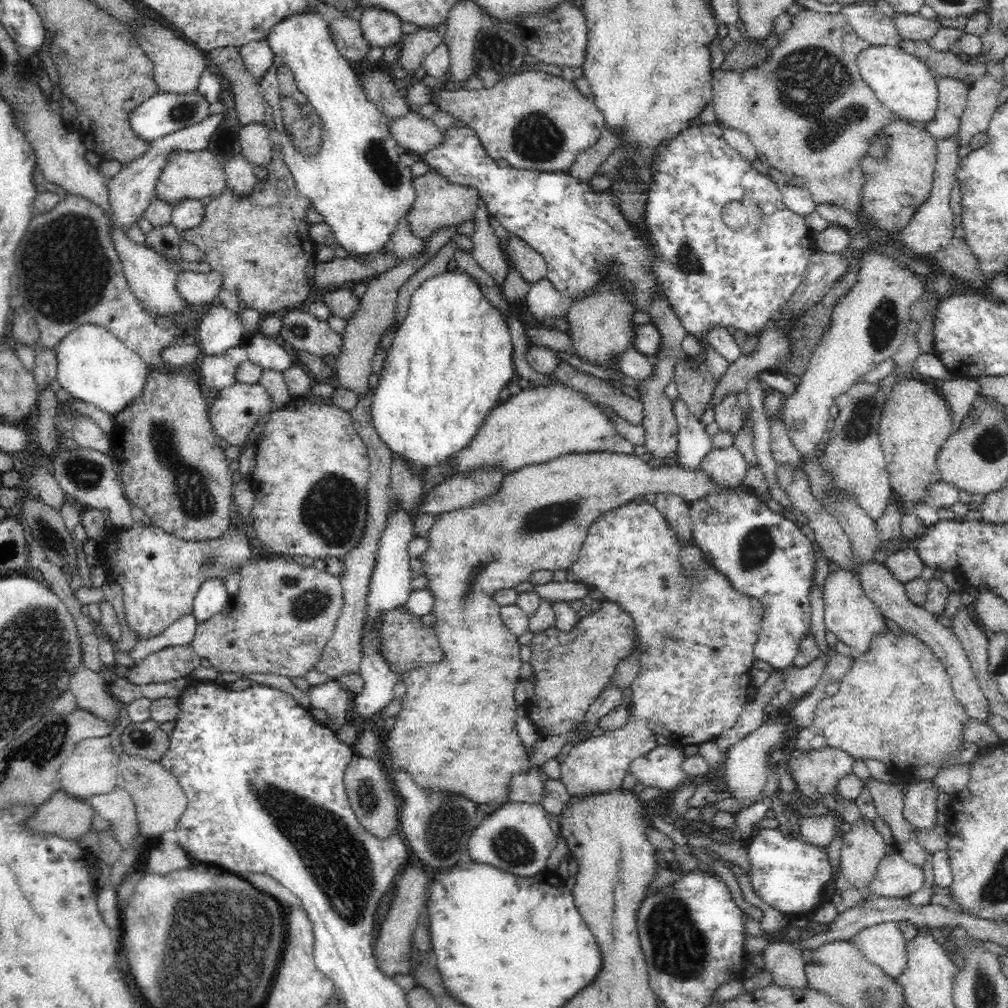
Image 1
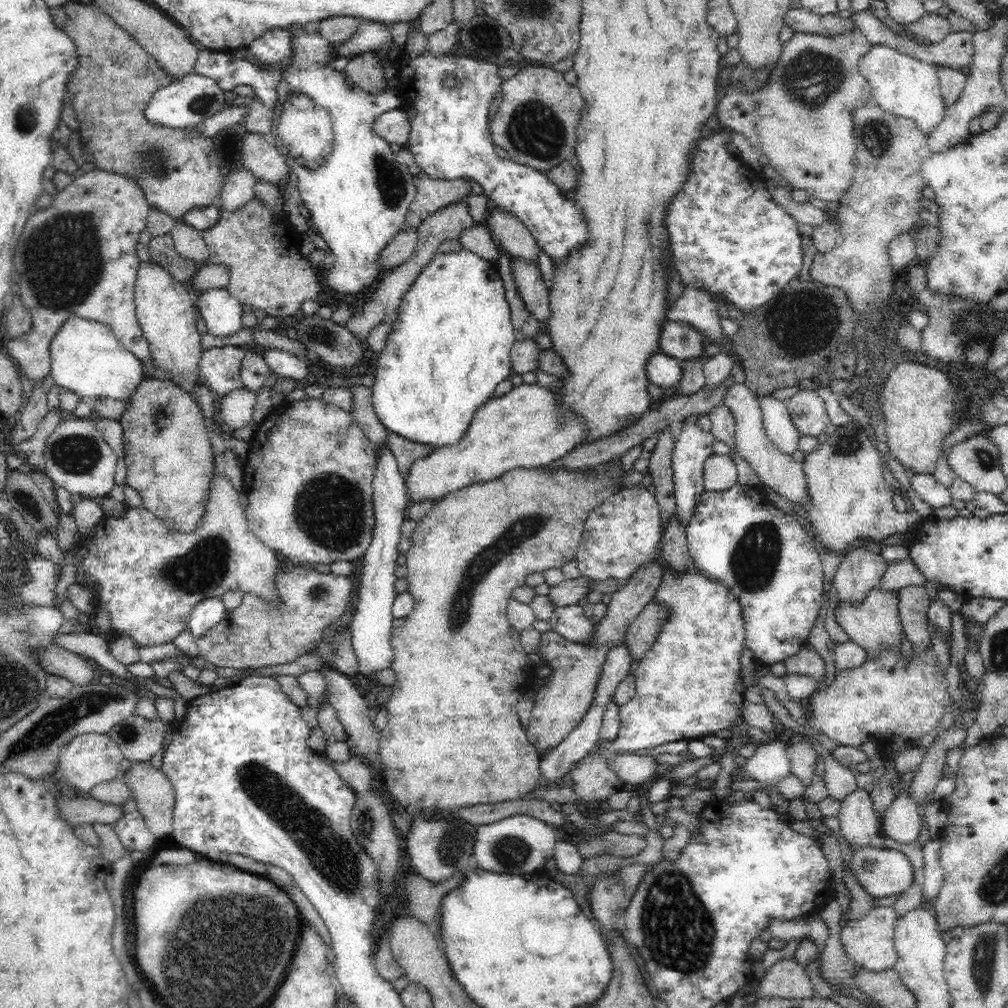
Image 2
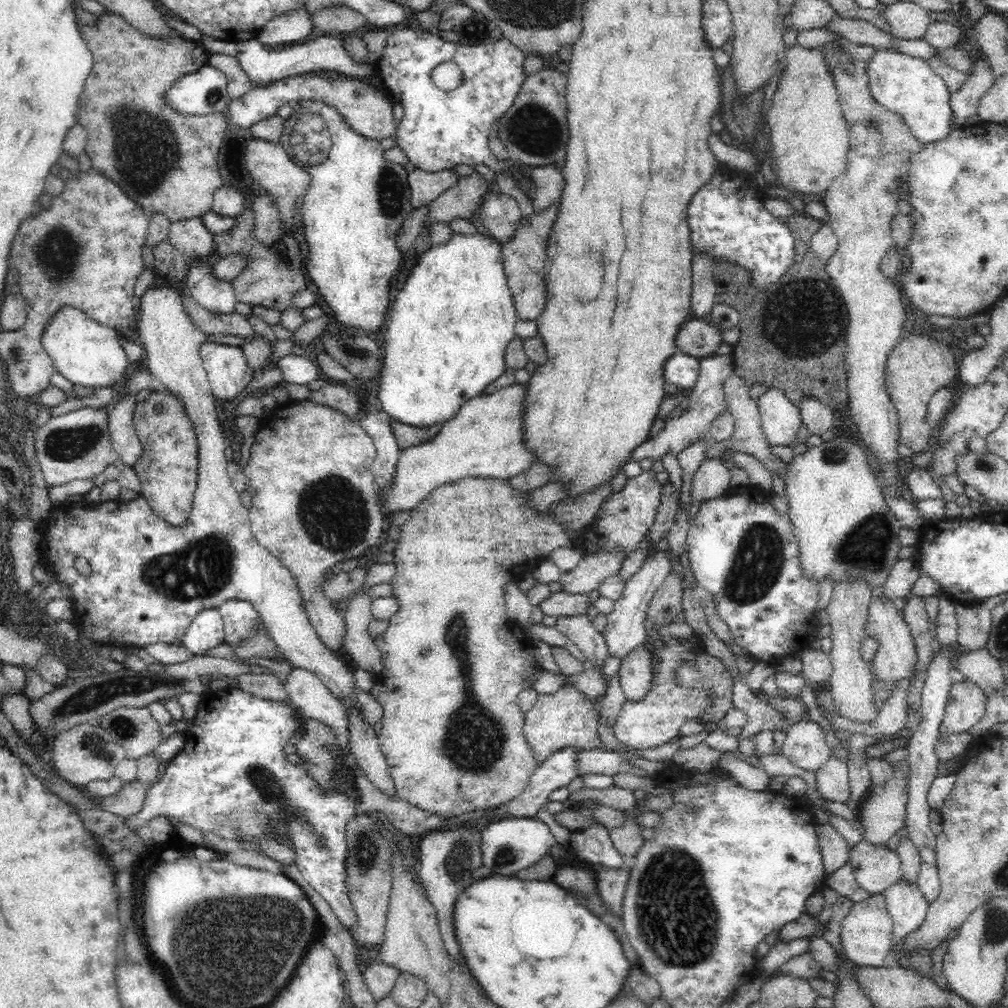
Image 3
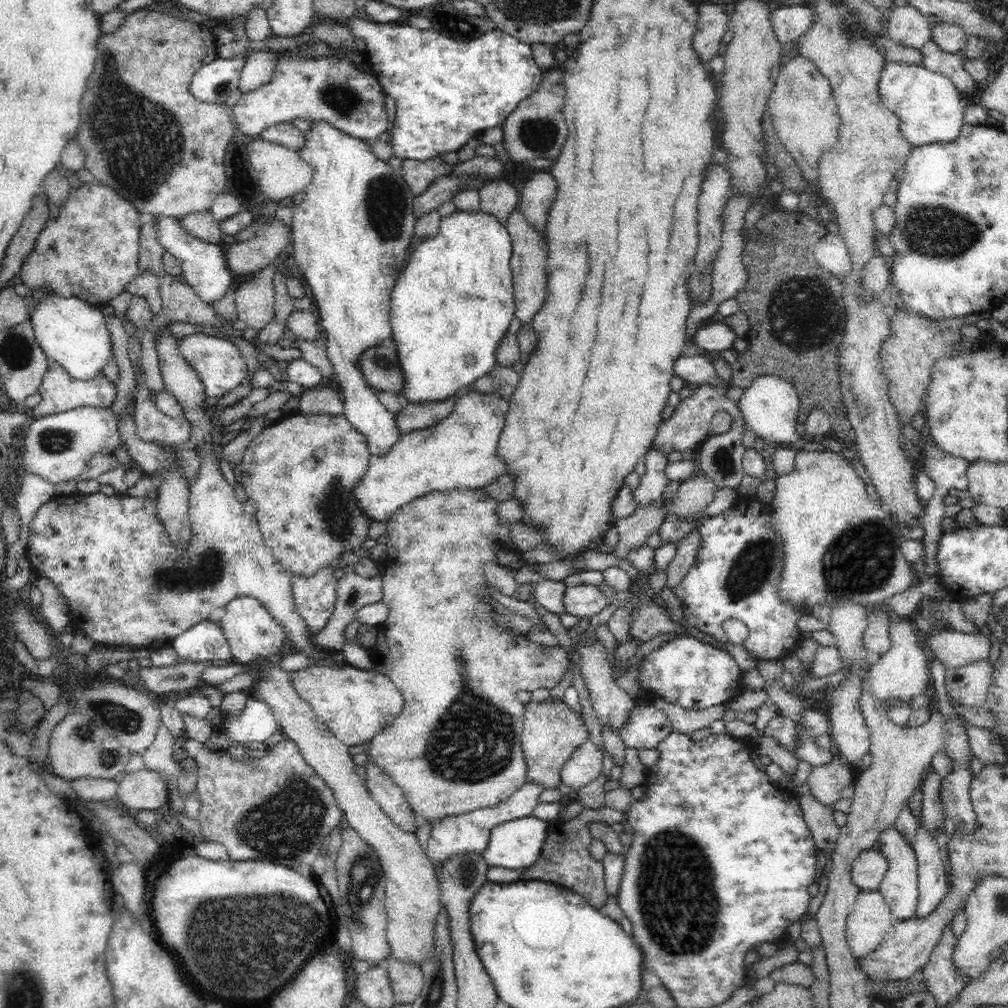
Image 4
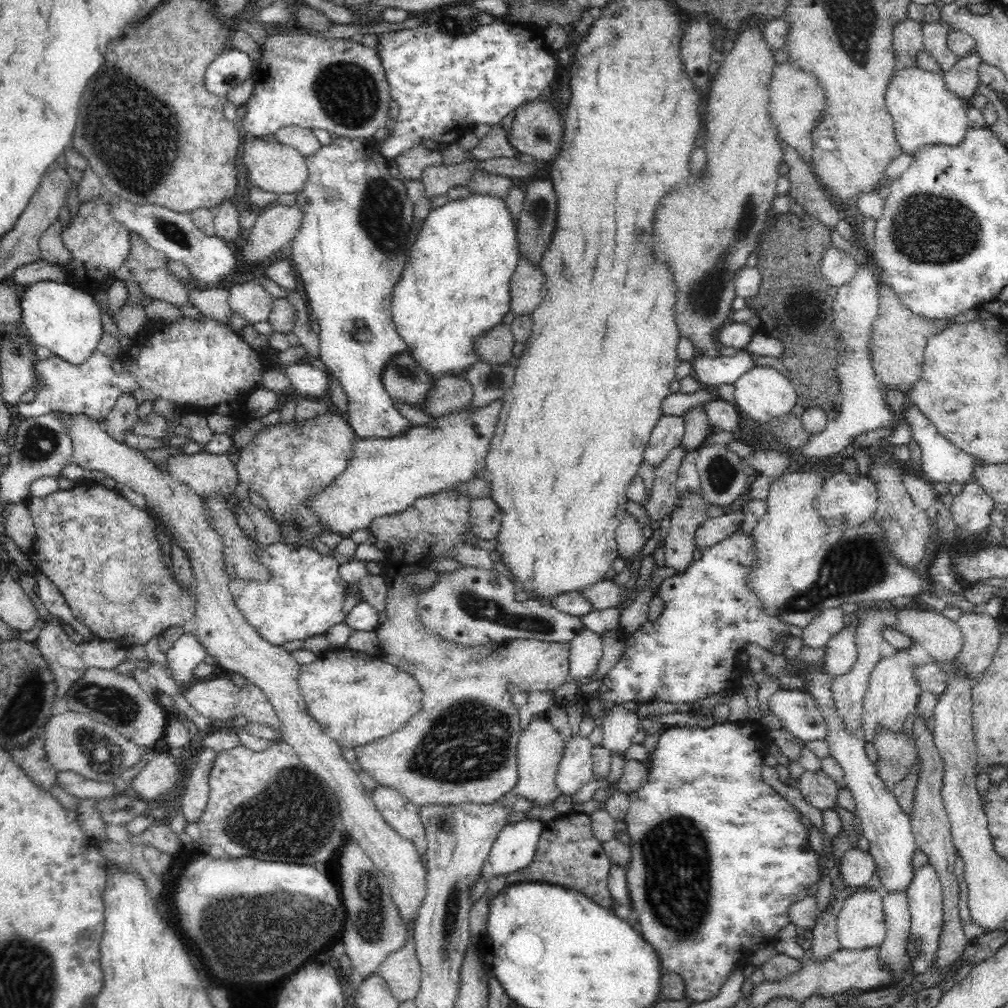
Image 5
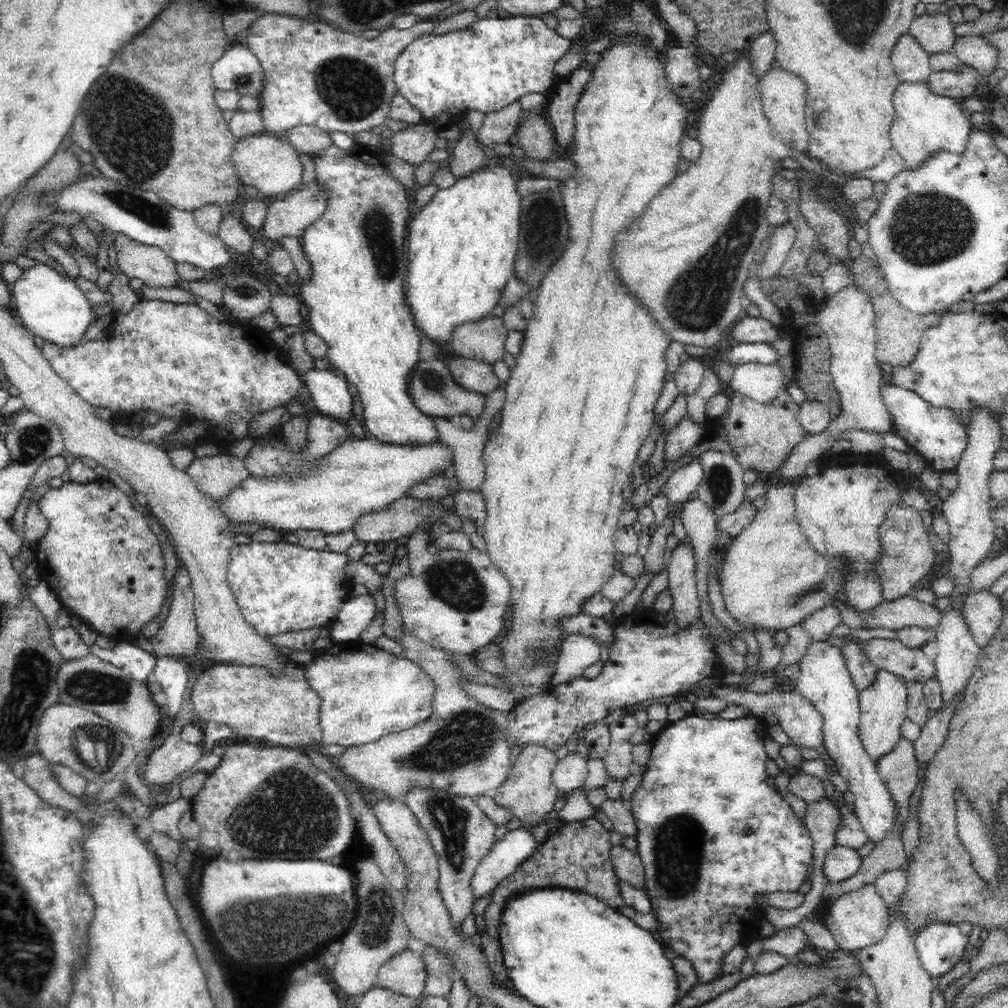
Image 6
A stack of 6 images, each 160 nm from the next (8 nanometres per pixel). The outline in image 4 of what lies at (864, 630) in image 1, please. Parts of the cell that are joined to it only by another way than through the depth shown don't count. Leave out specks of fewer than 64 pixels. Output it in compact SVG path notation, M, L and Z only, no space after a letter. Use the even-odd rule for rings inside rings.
M910 619L894 620L889 622L890 648L886 654L875 658L870 671L870 690L882 703L884 709L888 702L904 700L916 703L917 695L930 691L928 653L923 646L921 635L912 629Z

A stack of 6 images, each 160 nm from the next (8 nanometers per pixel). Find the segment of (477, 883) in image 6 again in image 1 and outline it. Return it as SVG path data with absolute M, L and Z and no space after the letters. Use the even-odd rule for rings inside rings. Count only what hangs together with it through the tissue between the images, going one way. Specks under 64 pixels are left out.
M502 800L502 804L494 812L483 815L478 828L472 832L466 858L518 876L532 877L545 872L546 860L557 844L546 816L547 812L539 803Z

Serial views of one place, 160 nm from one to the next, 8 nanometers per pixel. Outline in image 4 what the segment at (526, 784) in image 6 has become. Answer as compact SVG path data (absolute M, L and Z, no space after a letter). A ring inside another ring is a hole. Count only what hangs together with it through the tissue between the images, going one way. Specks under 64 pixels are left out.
M549 697L545 701L534 701L528 703L524 709L524 724L521 734L521 745L525 754L527 764L527 782L537 782L550 790L561 784L561 768L572 753L579 747L590 741L588 727L584 724L580 712L574 711L564 703L563 698L558 700Z

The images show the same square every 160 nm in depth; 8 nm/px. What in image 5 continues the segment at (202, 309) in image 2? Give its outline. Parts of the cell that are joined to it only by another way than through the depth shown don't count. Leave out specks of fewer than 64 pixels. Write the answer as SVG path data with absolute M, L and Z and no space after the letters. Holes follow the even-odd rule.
M120 199L111 209L111 217L139 234L152 248L163 252L169 260L180 260L185 263L190 276L198 284L220 284L234 271L237 258L226 245L226 241L217 236L204 234L192 222L190 213L177 213L158 205L136 205Z

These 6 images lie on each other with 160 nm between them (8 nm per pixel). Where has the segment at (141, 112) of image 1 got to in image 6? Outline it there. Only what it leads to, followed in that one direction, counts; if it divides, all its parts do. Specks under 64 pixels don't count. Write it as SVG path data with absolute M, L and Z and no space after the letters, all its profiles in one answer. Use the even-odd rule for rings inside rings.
M230 46L211 66L211 75L217 89L236 91L241 97L251 94L260 99L262 67L247 46Z

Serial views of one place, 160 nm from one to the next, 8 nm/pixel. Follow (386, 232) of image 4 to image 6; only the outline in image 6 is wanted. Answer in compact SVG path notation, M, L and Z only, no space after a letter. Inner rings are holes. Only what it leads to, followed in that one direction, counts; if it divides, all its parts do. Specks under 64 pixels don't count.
M332 144L315 152L313 162L315 180L325 194L326 206L322 216L307 226L298 238L300 253L310 265L310 278L304 280L300 288L302 303L308 306L310 328L326 341L325 356L334 370L356 387L364 405L364 429L370 437L398 445L434 442L439 439L434 422L413 406L407 394L406 376L418 362L420 336L402 297L402 284L408 272L404 240L410 218L405 186L386 174L387 159L371 156L357 145L342 150Z

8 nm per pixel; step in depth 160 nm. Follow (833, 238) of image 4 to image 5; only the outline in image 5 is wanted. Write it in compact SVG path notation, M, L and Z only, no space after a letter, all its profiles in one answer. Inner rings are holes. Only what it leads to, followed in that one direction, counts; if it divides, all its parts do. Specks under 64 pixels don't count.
M835 245L827 248L820 258L820 272L832 286L838 288L854 276L857 268L858 262L853 255Z

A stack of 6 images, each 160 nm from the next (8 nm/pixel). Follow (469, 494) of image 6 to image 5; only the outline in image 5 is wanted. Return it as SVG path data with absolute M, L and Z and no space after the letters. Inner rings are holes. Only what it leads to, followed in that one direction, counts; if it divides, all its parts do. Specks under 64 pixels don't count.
M491 498L471 499L470 523L472 534L482 540L497 539L502 530L503 512Z

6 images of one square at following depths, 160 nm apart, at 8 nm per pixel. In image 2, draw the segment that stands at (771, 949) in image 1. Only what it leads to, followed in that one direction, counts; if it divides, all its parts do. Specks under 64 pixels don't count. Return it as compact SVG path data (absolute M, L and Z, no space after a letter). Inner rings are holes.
M795 957L778 959L758 981L757 996L806 999L814 996L814 985Z

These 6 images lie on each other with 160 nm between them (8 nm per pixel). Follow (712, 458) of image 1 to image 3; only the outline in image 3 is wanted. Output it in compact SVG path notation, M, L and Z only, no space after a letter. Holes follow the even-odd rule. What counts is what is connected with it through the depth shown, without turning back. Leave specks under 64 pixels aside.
M708 458L692 479L691 496L700 503L722 496L733 485L733 476L725 460Z

